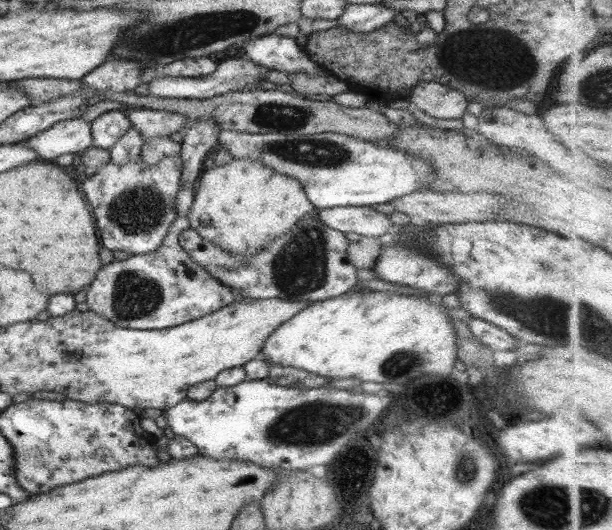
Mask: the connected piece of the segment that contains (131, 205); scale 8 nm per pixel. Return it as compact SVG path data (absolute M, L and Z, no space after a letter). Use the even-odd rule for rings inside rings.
M177 154L152 165L143 161L143 156L120 165L109 162L99 167L94 176L79 180L80 190L92 206L99 242L117 255L157 250L178 217L175 200L184 186L182 177L183 159Z

